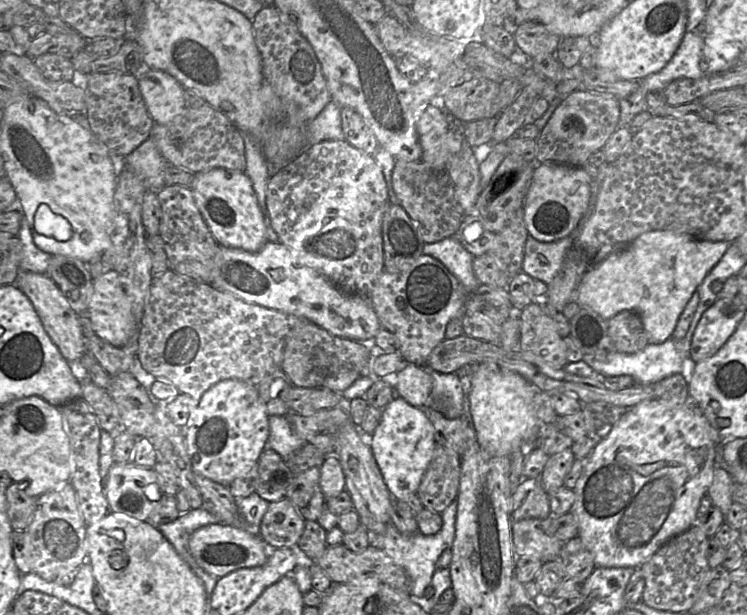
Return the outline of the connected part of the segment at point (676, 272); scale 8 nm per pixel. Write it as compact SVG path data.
M671 230L641 234L625 248L587 270L576 289L576 301L608 320L621 311L638 314L649 344L670 339L677 321L705 276L716 266L729 242L708 241Z

